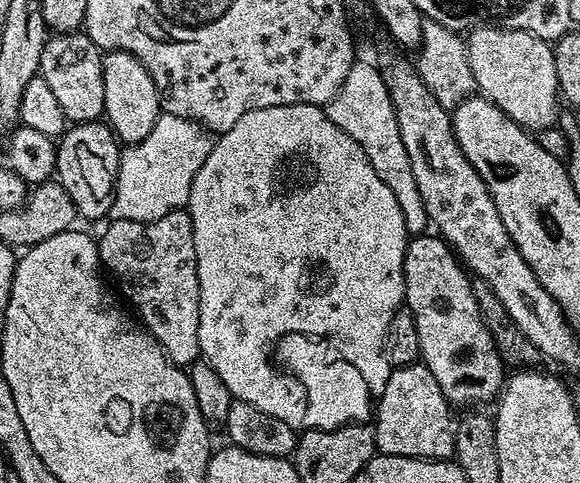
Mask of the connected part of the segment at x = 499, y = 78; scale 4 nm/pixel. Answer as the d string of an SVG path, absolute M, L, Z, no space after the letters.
M491 24L475 27L466 43L477 91L493 102L505 118L512 118L529 132L547 130L557 121L562 99L549 43L525 30L506 30Z

